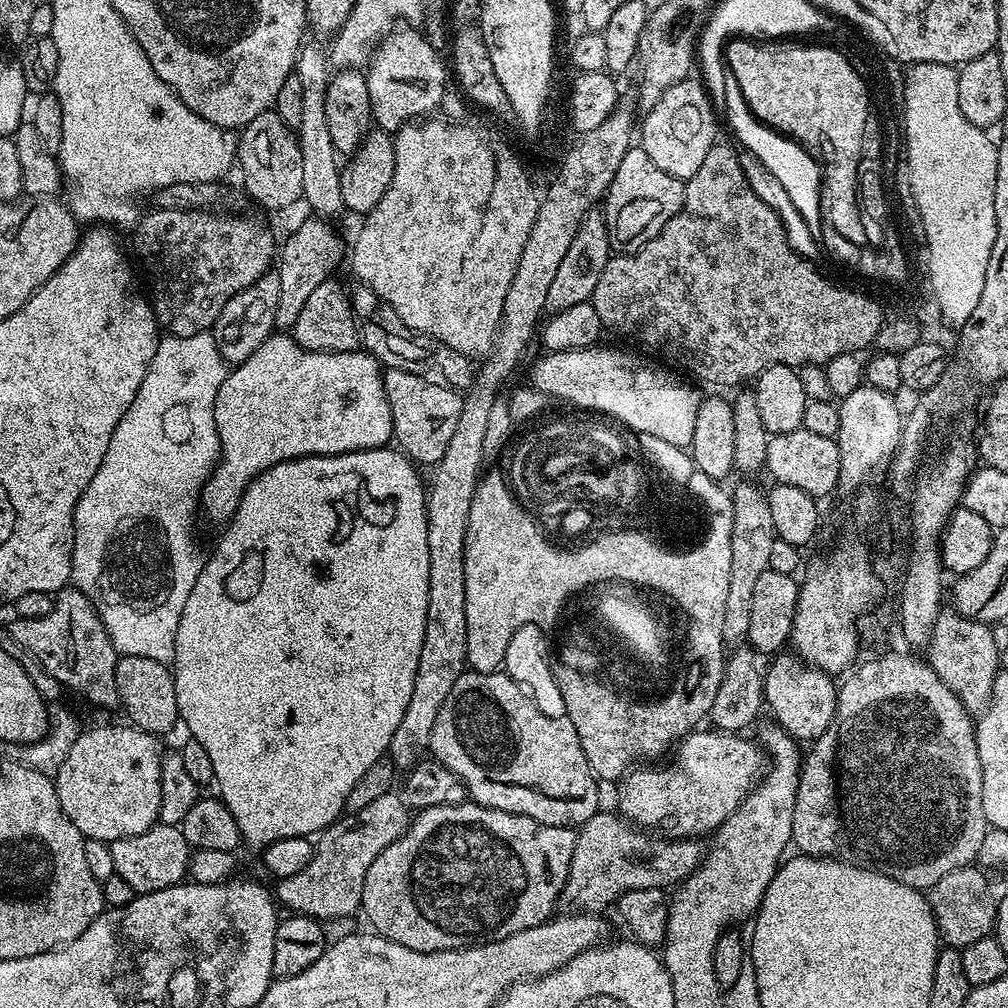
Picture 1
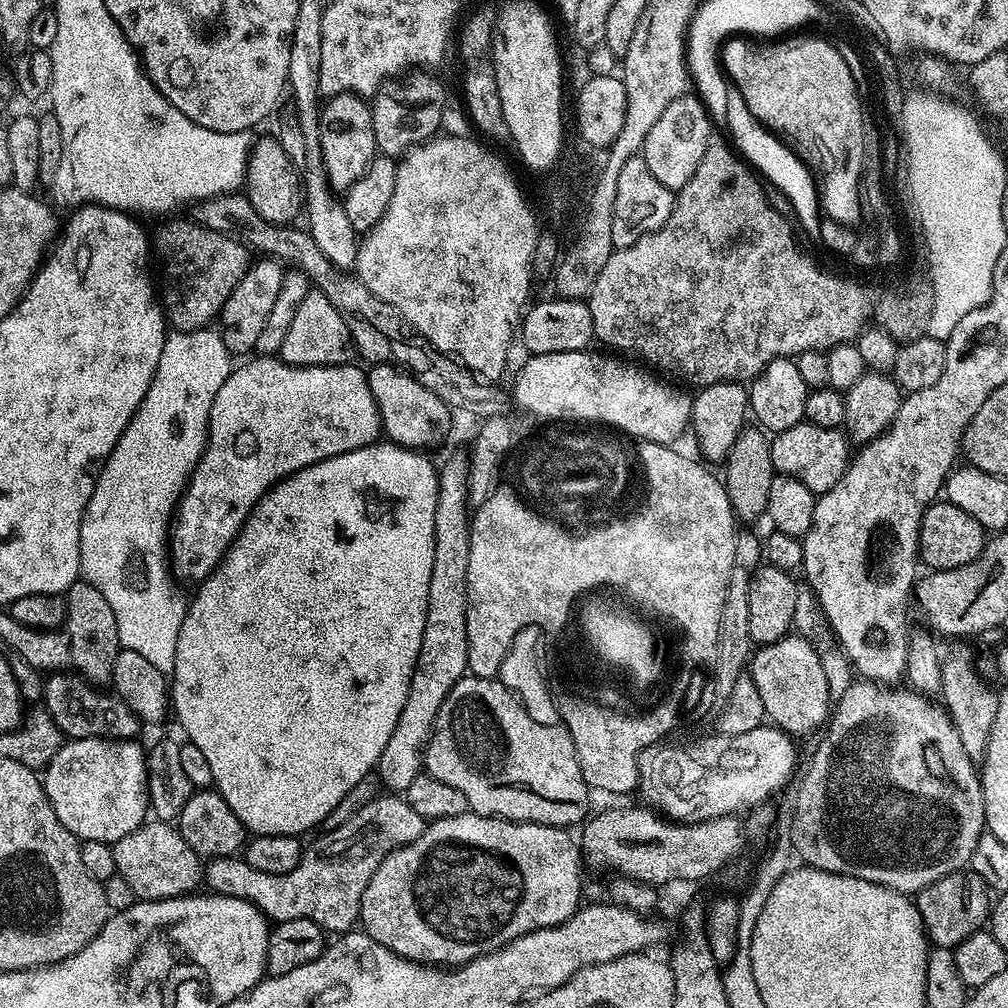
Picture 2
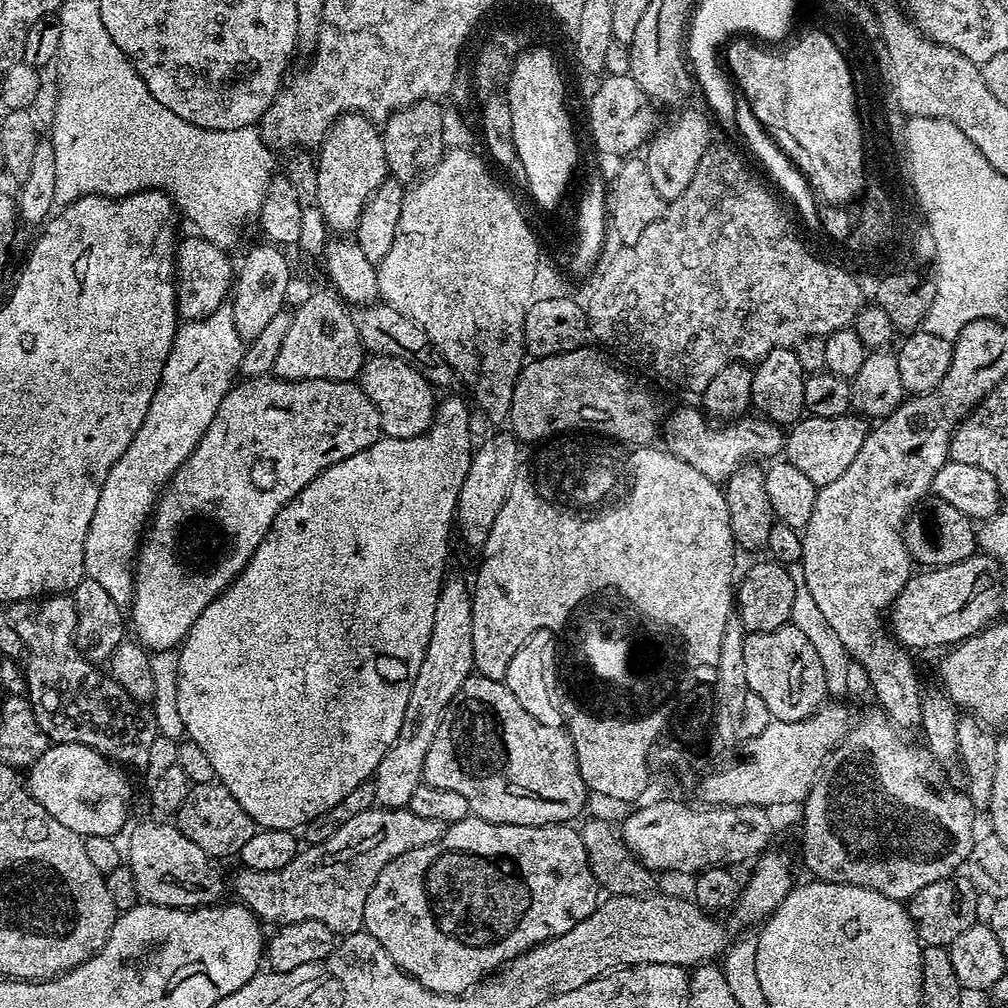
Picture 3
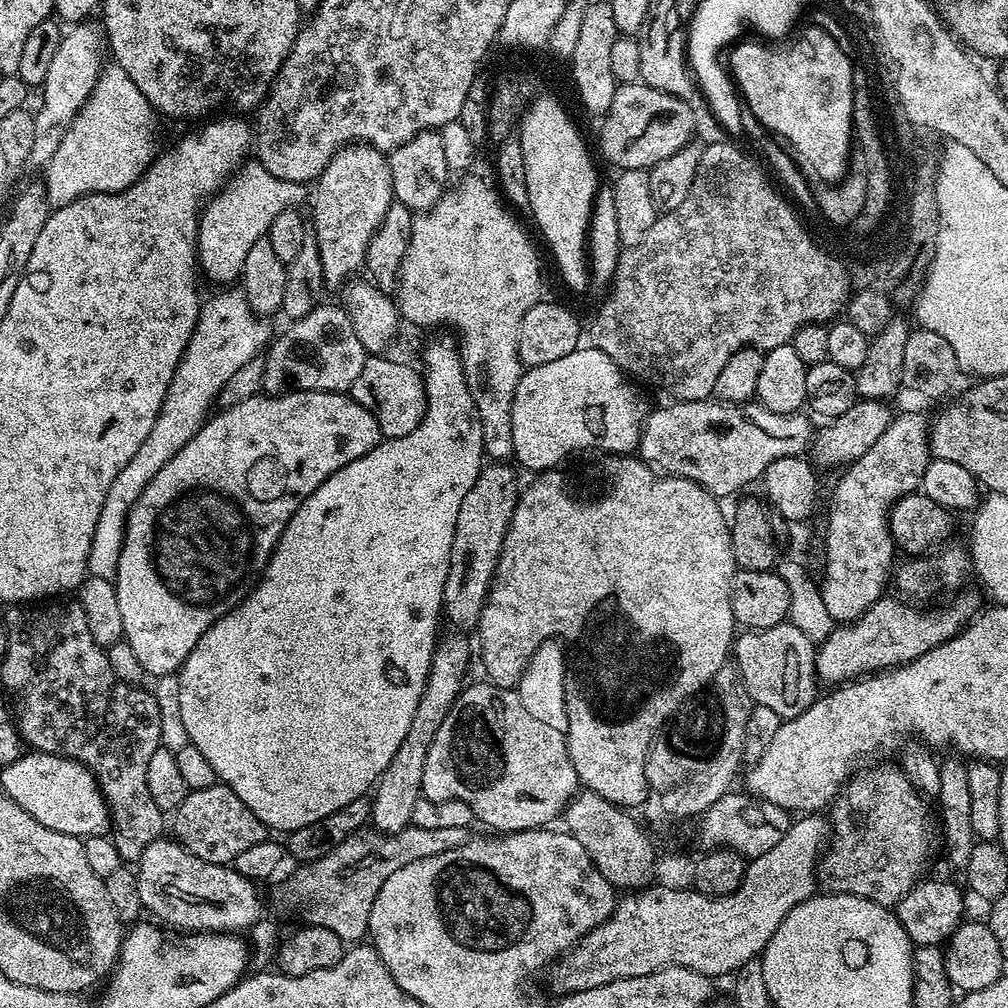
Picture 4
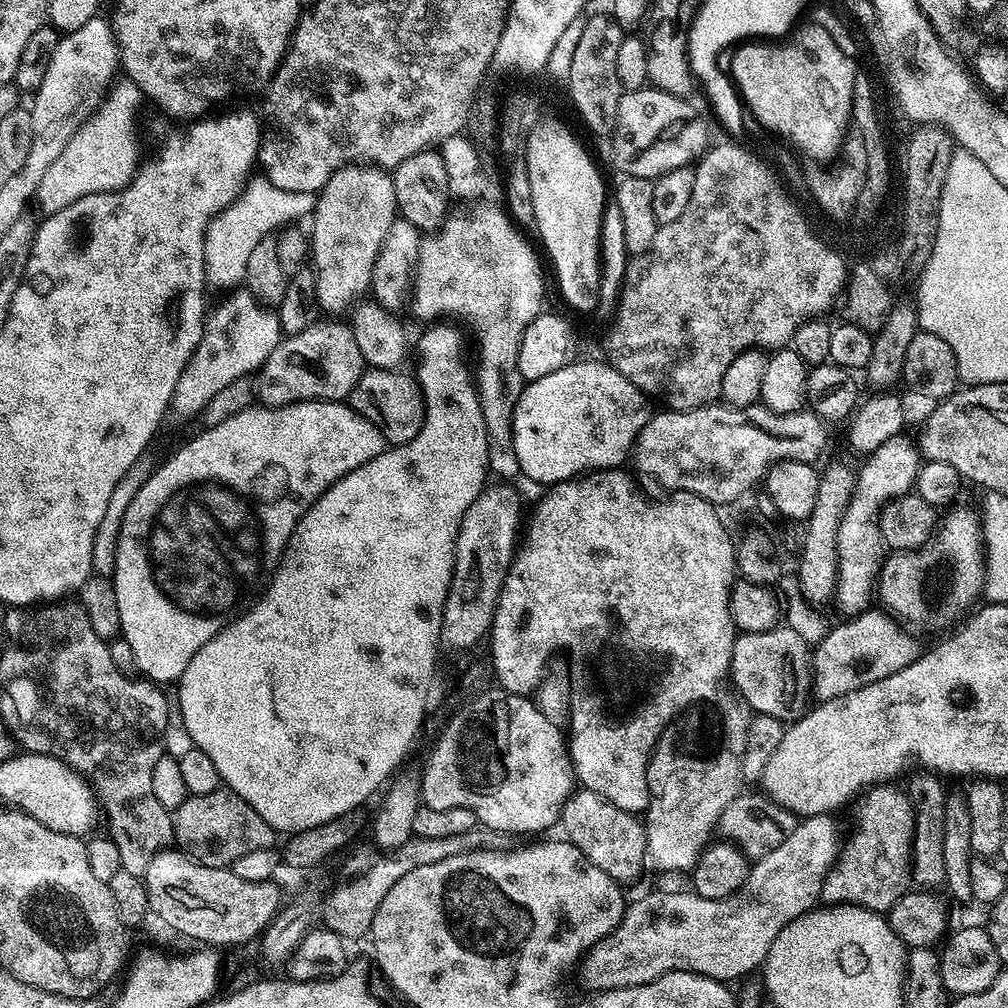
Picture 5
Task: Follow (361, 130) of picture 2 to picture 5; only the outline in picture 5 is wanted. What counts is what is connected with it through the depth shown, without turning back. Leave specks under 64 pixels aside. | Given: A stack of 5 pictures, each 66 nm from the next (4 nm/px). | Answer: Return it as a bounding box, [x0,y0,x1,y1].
[310,165,397,312]

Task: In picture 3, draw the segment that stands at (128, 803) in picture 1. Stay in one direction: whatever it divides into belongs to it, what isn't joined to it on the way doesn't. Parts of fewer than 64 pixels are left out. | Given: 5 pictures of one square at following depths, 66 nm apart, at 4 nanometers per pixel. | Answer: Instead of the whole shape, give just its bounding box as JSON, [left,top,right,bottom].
[26,744,132,837]

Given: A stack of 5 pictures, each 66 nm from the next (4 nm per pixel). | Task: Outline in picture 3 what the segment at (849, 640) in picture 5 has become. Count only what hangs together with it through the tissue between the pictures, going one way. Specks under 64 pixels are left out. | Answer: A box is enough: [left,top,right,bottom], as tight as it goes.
[891,554,1006,650]

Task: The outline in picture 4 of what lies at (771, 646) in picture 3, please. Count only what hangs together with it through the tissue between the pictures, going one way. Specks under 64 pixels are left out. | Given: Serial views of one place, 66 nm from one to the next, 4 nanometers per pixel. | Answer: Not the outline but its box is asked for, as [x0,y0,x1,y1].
[734,622,818,720]

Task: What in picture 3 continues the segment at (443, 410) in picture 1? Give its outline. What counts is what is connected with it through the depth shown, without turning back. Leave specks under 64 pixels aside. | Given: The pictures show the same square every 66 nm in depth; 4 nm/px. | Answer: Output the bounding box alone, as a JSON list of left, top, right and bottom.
[358,355,437,440]

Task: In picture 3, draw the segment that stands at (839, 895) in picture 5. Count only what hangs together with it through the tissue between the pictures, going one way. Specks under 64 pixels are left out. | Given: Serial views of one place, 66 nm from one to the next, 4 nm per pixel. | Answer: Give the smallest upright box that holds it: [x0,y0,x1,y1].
[800,711,977,902]

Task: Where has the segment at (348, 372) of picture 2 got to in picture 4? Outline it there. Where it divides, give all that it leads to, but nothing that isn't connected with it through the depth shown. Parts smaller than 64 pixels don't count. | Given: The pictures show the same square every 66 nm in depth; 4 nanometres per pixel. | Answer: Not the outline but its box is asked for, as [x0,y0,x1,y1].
[114,392,382,678]

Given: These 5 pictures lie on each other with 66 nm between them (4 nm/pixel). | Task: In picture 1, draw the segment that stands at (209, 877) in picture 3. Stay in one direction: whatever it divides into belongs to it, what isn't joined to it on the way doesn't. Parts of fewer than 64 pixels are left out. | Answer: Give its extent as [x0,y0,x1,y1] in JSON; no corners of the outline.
[110,822,190,894]

